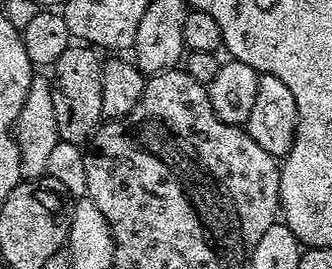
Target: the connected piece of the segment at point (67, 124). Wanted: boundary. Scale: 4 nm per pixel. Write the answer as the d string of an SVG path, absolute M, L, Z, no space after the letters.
M72 44L52 65L49 84L54 105L55 121L63 143L83 143L102 120L101 67L99 53L89 45Z

